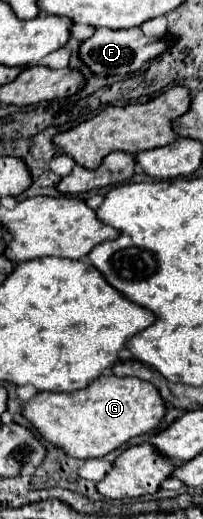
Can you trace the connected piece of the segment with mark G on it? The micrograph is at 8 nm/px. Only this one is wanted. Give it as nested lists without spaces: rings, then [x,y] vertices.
[[[102,375],[74,393],[38,393],[22,407],[24,415],[44,439],[60,445],[76,459],[104,457],[122,447],[128,439],[154,431],[166,417],[166,409],[168,403],[160,399],[152,383],[116,375]]]

